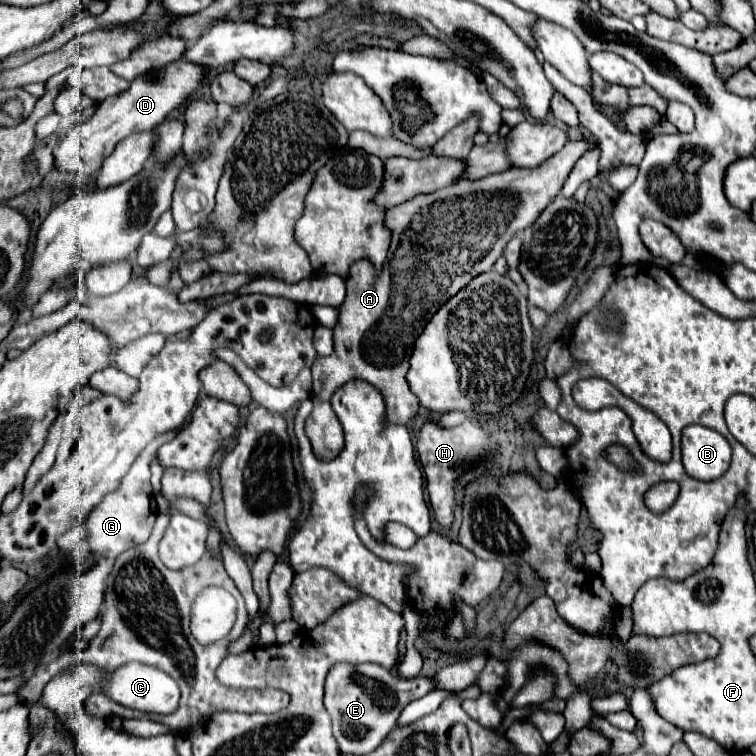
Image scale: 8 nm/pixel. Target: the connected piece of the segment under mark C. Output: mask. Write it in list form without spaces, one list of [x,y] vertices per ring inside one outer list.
[[[130,662],[124,664],[122,668],[118,668],[110,678],[108,678],[108,694],[114,702],[134,708],[134,710],[142,710],[142,712],[154,712],[154,714],[170,714],[178,708],[178,700],[180,700],[180,688],[178,684],[174,684],[174,680],[148,664],[140,664],[140,662]]]

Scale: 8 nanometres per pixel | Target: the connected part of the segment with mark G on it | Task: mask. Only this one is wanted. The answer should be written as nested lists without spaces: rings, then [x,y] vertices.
[[[174,430],[164,432],[160,436],[156,436],[138,456],[138,460],[130,466],[128,474],[122,478],[120,488],[114,490],[112,494],[108,494],[102,504],[98,504],[98,508],[94,508],[94,512],[90,514],[88,522],[86,522],[86,530],[88,530],[88,550],[94,556],[106,556],[110,560],[118,558],[122,552],[126,552],[128,548],[134,548],[138,544],[144,544],[148,540],[148,536],[152,534],[152,526],[154,520],[158,516],[158,506],[154,502],[154,510],[152,510],[152,488],[150,488],[150,464],[154,460],[156,450],[164,444],[170,442],[176,436]]]

